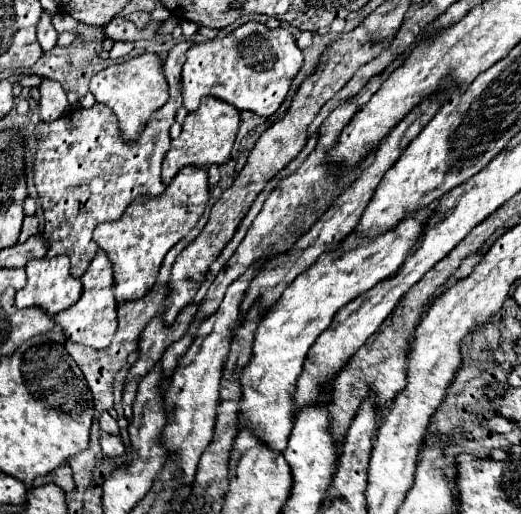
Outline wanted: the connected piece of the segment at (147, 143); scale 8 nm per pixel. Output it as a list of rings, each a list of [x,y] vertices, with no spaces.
[[[193,39],[177,43],[165,59],[163,73],[169,83],[169,101],[153,113],[141,137],[127,143],[119,137],[117,119],[111,109],[95,103],[93,107],[77,107],[67,111],[61,119],[41,123],[37,127],[39,147],[35,157],[35,187],[45,207],[43,235],[49,243],[47,259],[67,255],[71,259],[71,275],[81,277],[97,253],[93,241],[93,229],[99,223],[115,221],[123,215],[125,207],[139,195],[161,195],[165,185],[161,181],[161,161],[169,151],[169,127],[175,123],[175,113],[181,107],[181,65],[185,63],[185,51],[193,45]]]

